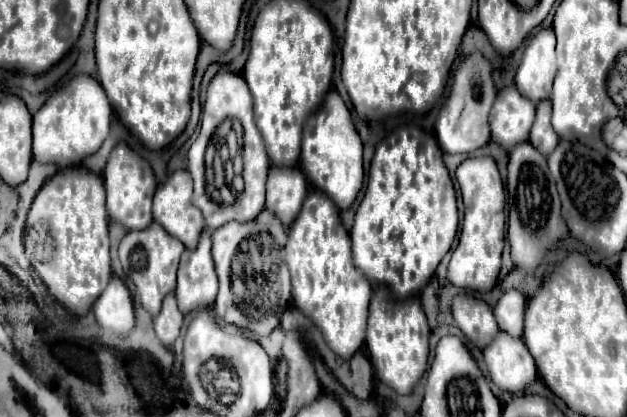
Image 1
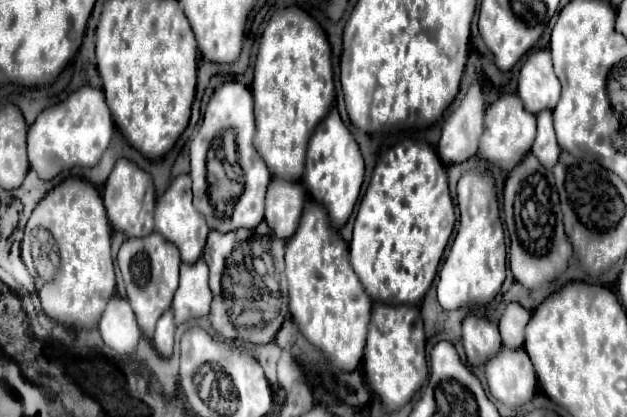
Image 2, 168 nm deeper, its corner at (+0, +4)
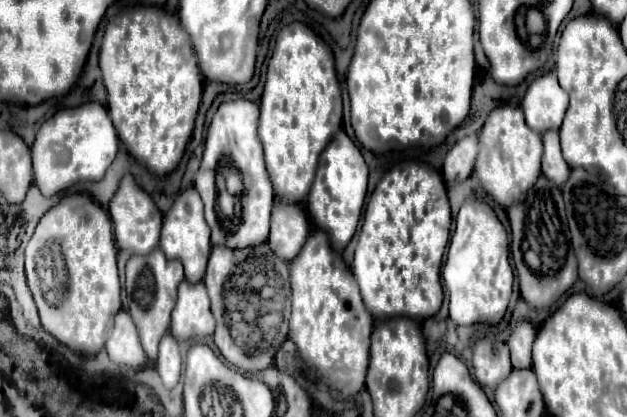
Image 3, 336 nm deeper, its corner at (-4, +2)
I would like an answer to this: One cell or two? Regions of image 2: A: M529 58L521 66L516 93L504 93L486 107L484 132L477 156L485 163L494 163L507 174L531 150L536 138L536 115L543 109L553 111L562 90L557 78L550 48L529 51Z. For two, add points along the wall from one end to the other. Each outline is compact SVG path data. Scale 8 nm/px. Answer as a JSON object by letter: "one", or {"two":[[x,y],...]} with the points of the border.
{"A":{"two":[[516,92],[524,107],[535,115]]}}

